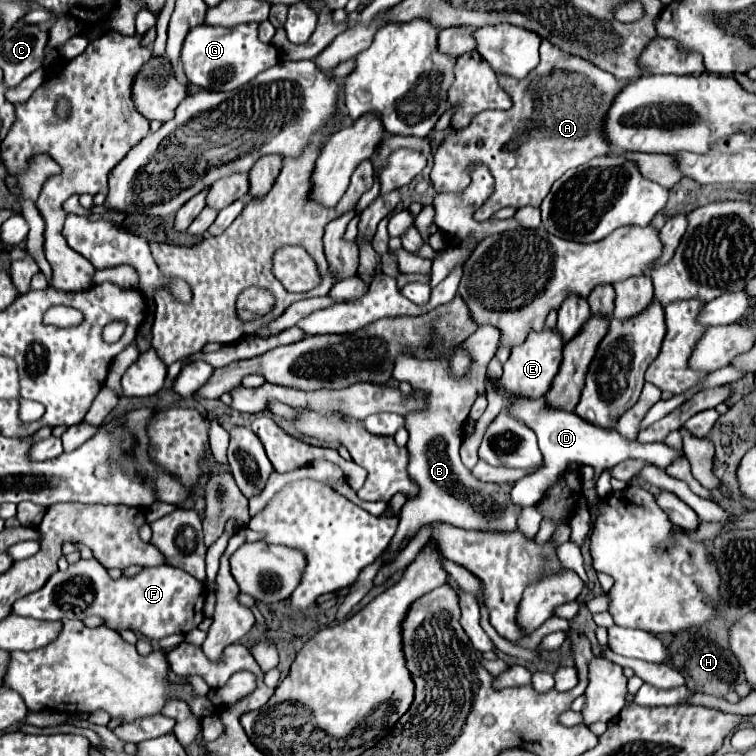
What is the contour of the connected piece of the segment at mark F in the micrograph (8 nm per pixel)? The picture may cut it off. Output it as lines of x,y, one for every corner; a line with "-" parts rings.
79,559
69,565
67,571
57,571
49,581
37,591
13,605
15,615
57,621
57,619
85,619
97,615
103,619
103,625
113,631
129,629
137,631
149,641
159,641
173,633
189,633
203,621
203,603
205,587
193,575
179,567
161,565
141,569
133,577
111,579
107,569
93,559

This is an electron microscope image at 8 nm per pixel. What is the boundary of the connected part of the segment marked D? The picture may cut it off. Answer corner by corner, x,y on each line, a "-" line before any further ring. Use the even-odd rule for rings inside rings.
509,399
509,413
517,419
521,419
527,427
531,427
537,433
539,439
539,449
543,453
543,461
545,467
539,469
537,473
517,481
511,489
511,499
515,499
515,503
519,503
519,507
529,507
539,503
539,499
545,495
545,491
567,471
569,463
583,463
583,465
591,465
595,469
593,480
583,480
581,492
585,492
591,487
595,487
599,473
607,467
613,467
625,459
645,459
649,463
653,463
659,469
665,469
667,465
671,465
677,457
679,451
667,447
665,443
637,443
637,441
627,441
625,437
621,437
617,431
613,429
599,429
591,423
587,423
585,419
581,419
575,413
567,413
561,409
553,409
547,407
545,399

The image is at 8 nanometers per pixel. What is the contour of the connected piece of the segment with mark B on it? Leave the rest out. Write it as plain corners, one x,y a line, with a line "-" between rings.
491,325
479,327
469,339
461,343
463,351
471,355
471,375
467,379
451,379
447,375
447,363
443,359
419,359
401,355
395,361
393,377
397,381
411,383
413,391
421,391
427,397
427,407
423,411
411,411
405,417
405,429
409,431
407,453
409,465
407,471
411,479
419,487
419,495
409,499
399,515
399,527
391,541
389,553
383,555
383,561
399,547
403,537
413,537
421,525
431,521
449,523
461,529
497,529
497,531
515,531
519,507
515,507
509,499
509,485
495,485
495,483
481,483
477,481
469,469
459,459
459,447
465,437
463,427
467,423
471,405
475,403
477,395
485,393
485,369
493,359
499,345
499,331

